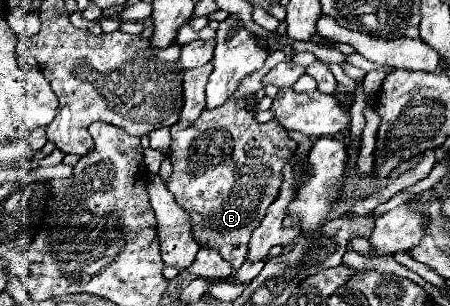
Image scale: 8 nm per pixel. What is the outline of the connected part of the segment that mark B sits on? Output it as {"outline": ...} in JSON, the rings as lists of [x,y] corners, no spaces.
{"outline":[[[281,50],[269,52],[263,68],[245,76],[223,106],[203,110],[193,124],[179,122],[171,126],[169,158],[173,172],[165,186],[175,196],[175,202],[189,214],[195,242],[205,248],[215,248],[233,270],[245,262],[251,232],[263,222],[261,218],[267,206],[279,194],[283,164],[287,164],[291,152],[297,148],[297,142],[287,136],[277,120],[261,124],[251,116],[263,74],[291,58],[291,54]]]}

